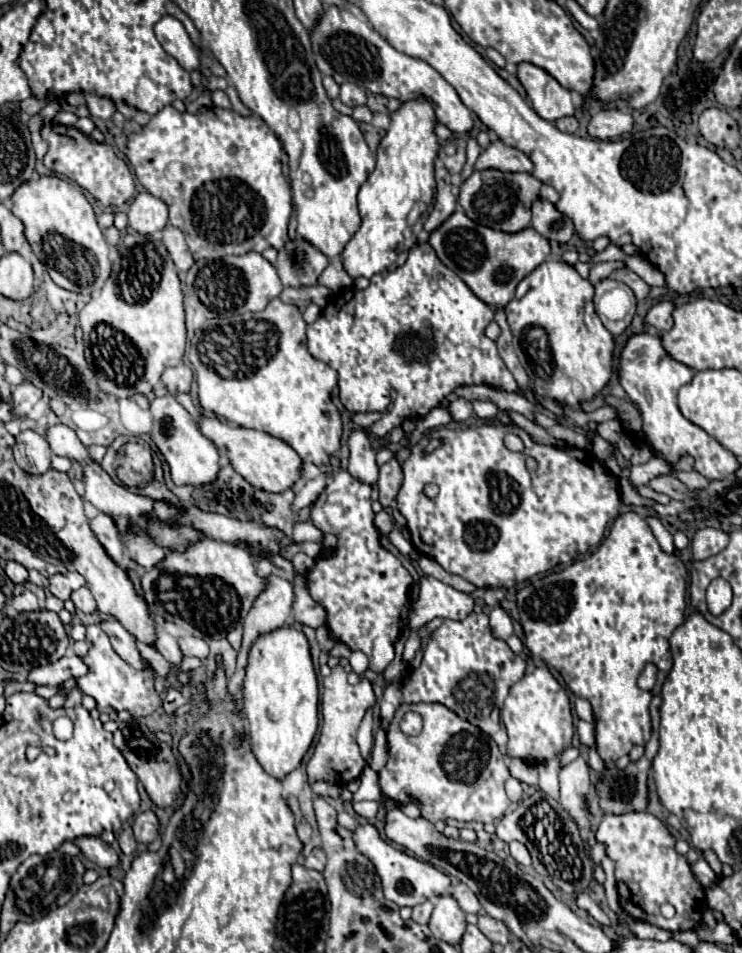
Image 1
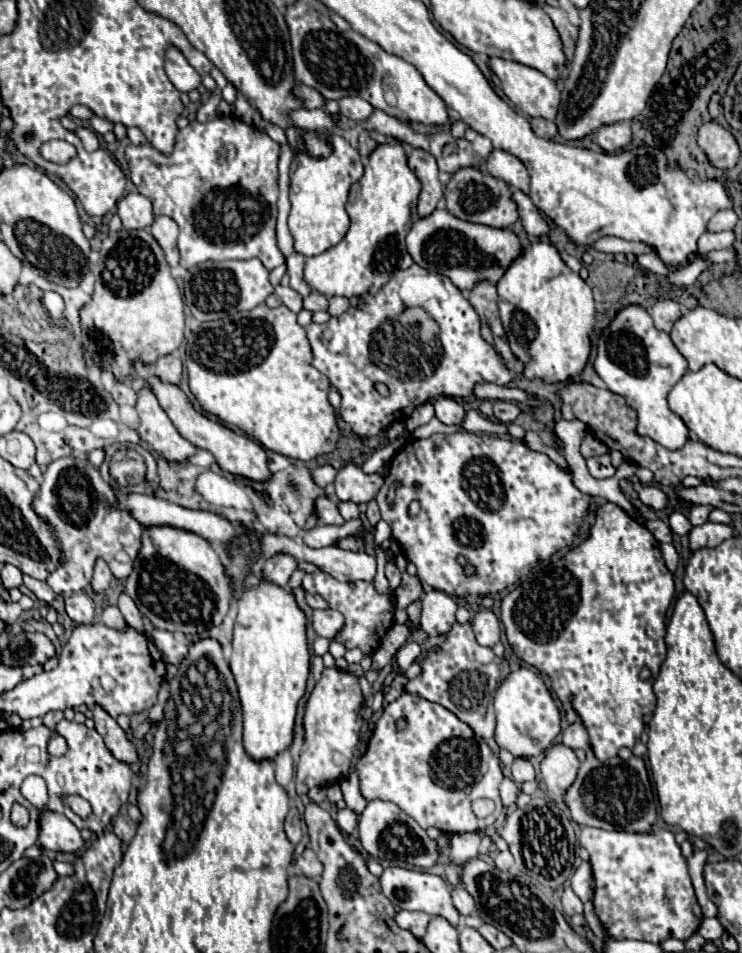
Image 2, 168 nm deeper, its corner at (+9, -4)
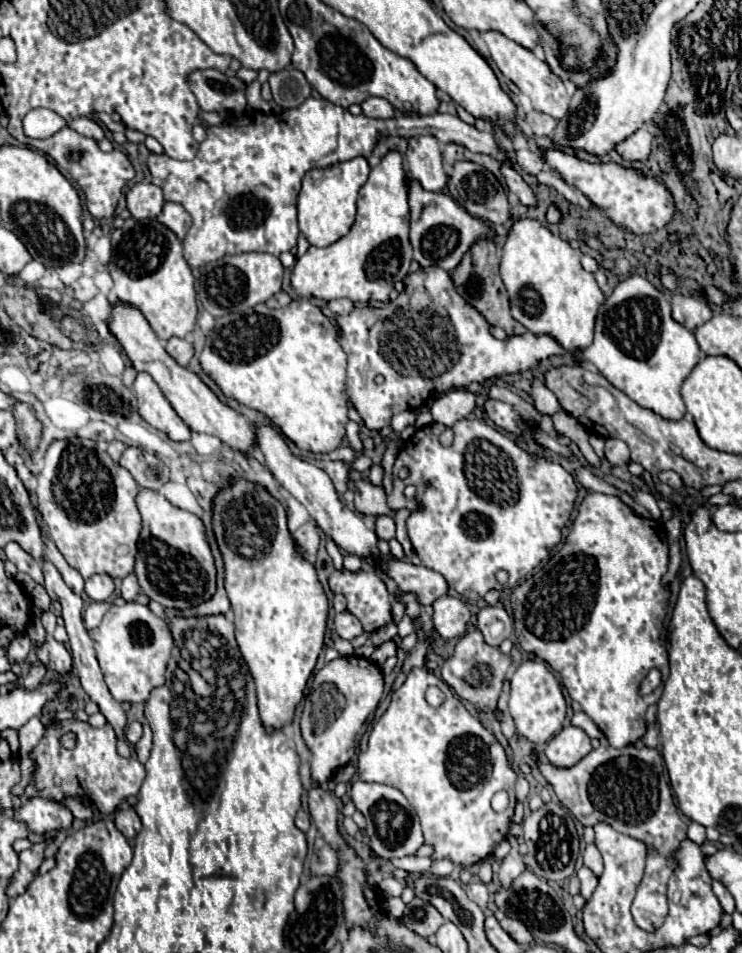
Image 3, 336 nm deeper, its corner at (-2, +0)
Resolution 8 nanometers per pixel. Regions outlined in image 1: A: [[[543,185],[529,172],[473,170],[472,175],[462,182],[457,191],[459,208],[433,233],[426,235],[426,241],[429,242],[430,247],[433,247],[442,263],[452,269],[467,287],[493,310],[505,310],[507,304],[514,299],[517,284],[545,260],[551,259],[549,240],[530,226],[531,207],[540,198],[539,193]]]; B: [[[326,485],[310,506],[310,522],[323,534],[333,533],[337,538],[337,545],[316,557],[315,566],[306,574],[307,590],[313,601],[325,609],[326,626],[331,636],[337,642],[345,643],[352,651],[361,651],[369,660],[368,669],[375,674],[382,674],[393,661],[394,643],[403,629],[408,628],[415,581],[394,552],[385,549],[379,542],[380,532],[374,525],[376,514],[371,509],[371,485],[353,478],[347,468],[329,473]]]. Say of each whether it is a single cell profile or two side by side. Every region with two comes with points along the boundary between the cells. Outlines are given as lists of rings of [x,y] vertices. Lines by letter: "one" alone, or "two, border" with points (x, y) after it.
A: two, border (458, 208), (477, 223), (504, 232), (516, 232), (529, 226)
B: one

